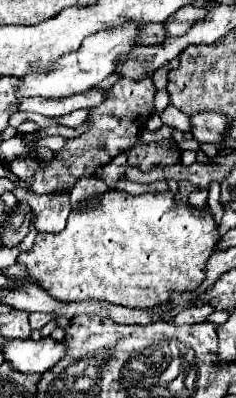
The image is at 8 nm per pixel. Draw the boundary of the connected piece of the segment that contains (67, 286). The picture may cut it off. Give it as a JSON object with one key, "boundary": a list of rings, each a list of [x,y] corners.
{"boundary":[[[111,191],[99,197],[91,209],[73,211],[61,233],[39,233],[33,249],[19,253],[17,263],[23,263],[39,287],[59,301],[105,299],[115,305],[149,309],[167,303],[173,291],[195,291],[205,281],[207,261],[217,251],[217,241],[219,231],[213,215],[193,215],[193,205],[181,201],[179,193],[165,191],[133,197],[123,191]]]}

